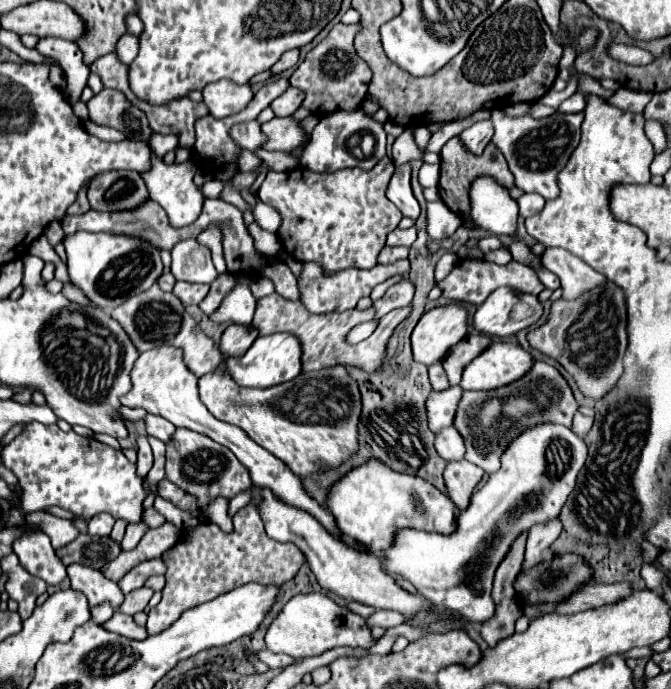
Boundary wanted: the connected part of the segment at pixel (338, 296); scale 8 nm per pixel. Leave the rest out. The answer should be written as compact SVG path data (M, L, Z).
M398 260L398 262L392 262L392 264L376 264L374 268L370 270L358 270L358 268L348 268L348 270L342 270L342 272L336 272L332 276L324 276L322 274L322 268L318 264L312 264L312 262L306 262L300 276L298 276L298 288L300 288L300 302L308 308L308 312L312 314L328 314L328 312L344 312L344 310L350 310L356 306L358 298L362 296L368 296L372 292L372 288L396 274L408 274L410 270L410 264L408 260Z

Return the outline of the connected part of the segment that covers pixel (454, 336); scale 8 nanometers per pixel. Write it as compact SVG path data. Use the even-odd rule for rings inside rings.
M458 304L426 310L410 336L414 360L426 366L440 362L446 352L466 336L466 318L466 308Z

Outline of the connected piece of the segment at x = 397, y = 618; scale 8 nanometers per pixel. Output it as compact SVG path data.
M376 610L372 616L366 618L366 628L374 628L374 626L380 626L380 628L390 628L390 626L398 626L398 624L404 624L406 618L398 612L390 612L390 610Z

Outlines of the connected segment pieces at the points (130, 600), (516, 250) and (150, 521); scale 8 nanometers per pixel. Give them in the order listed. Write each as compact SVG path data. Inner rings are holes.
M142 586L142 588L138 588L138 590L126 594L126 596L124 596L124 602L120 604L120 608L116 608L116 612L134 616L136 612L142 612L142 610L146 608L146 604L148 604L148 600L152 598L152 594L154 594L154 590Z
M514 242L514 244L510 244L510 254L512 254L512 258L516 260L516 262L520 262L520 264L526 264L526 266L540 266L540 258L538 256L534 256L534 254L530 254L530 248L526 246L526 244L522 244L522 242Z
M154 508L146 510L146 512L144 512L144 516L142 516L142 520L144 520L144 524L146 524L148 528L156 528L156 526L160 526L160 524L164 524L164 522L166 522L166 520L164 520L164 516L162 516L162 514L158 514Z

